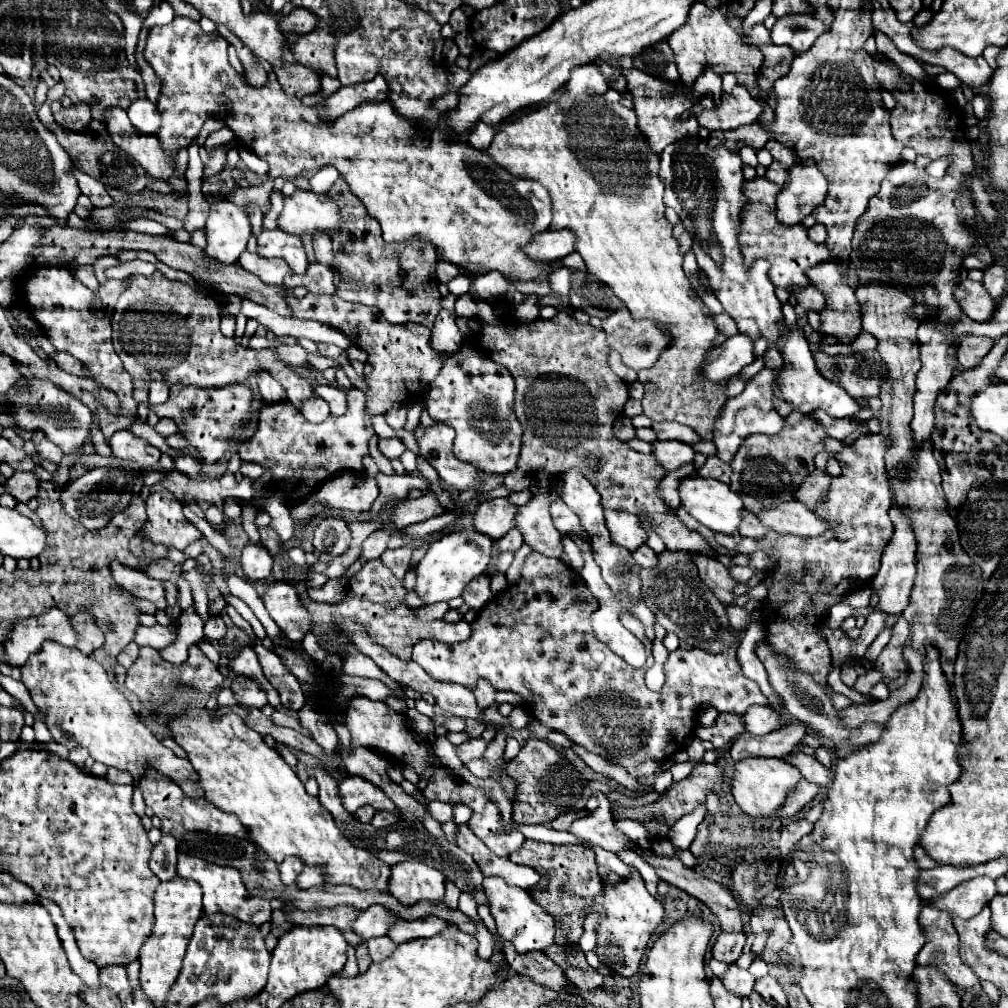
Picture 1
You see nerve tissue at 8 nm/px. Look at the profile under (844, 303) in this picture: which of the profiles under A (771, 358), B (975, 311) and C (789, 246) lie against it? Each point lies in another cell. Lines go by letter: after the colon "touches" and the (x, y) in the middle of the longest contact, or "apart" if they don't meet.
A: apart
B: apart
C: touches (814, 266)

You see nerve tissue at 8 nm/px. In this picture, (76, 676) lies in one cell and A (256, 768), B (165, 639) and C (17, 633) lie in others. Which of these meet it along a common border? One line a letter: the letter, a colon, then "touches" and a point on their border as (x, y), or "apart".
A: touches (197, 774)
B: apart
C: touches (42, 646)

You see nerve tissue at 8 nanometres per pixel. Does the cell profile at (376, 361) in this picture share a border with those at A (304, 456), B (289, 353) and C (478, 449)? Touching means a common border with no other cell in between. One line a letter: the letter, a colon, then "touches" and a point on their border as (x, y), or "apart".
A: touches (364, 407)
B: apart
C: touches (433, 379)

